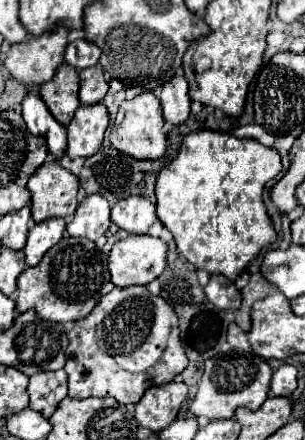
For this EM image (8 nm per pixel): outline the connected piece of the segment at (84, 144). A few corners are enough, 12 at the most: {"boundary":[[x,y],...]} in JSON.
{"boundary":[[102,102],[80,106],[68,124],[68,156],[94,156],[110,116]]}

